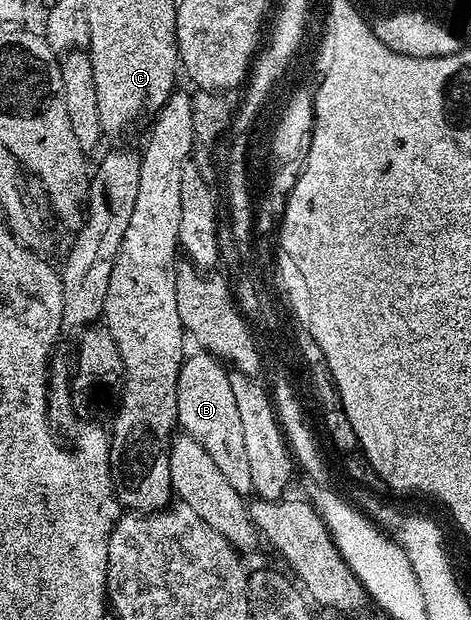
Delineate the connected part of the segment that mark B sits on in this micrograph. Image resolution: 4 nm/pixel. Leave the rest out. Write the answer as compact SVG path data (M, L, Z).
M197 352L183 361L178 373L178 426L212 456L224 480L239 492L253 491L251 468L244 449L243 425L228 384L227 367L213 354Z

